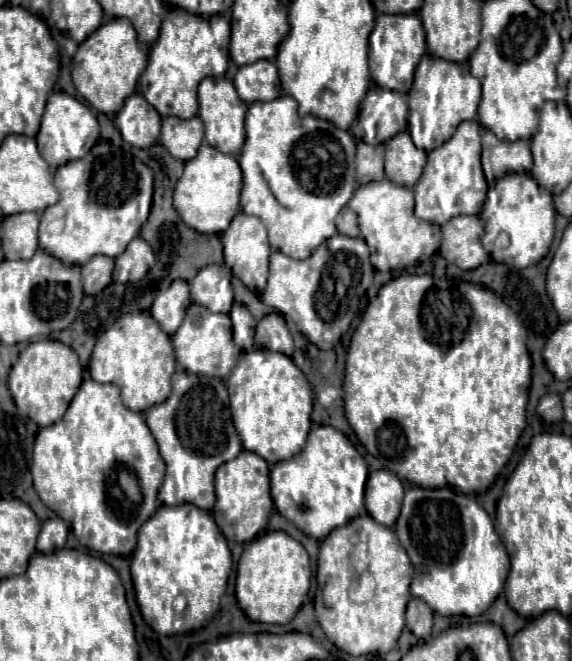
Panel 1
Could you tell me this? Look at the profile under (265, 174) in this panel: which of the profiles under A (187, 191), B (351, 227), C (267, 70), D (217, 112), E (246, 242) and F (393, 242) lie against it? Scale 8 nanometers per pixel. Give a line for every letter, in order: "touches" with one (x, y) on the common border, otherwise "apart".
A: touches (242, 180)
B: touches (336, 221)
C: touches (265, 101)
D: touches (245, 131)
E: touches (264, 227)
F: touches (351, 197)

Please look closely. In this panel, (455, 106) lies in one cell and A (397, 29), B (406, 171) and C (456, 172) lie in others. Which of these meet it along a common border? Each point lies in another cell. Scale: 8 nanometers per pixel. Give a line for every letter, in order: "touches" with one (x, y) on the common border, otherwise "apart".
A: touches (414, 74)
B: touches (414, 142)
C: touches (452, 134)

